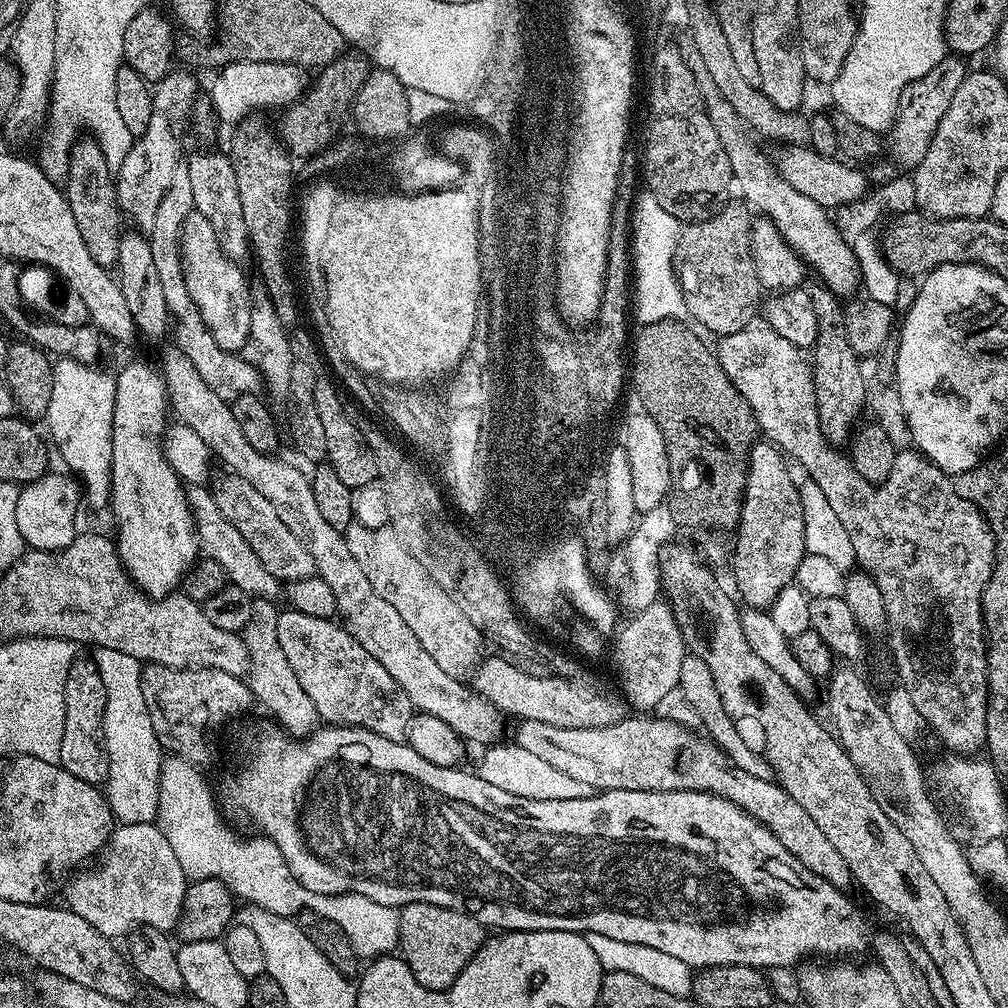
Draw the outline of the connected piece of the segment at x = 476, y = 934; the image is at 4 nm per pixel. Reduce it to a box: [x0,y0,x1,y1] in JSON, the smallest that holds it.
[399,902,486,992]

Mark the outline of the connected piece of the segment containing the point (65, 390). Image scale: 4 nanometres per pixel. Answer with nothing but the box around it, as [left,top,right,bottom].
[44,357,116,510]

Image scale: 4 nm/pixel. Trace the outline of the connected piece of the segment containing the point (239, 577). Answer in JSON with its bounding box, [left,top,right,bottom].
[187,484,282,601]

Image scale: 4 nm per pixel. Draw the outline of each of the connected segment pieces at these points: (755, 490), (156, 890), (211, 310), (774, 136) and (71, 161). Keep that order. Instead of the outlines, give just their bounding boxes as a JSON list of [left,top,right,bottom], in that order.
[[732,442,807,609],[63,823,190,938],[182,210,252,352],[700,39,810,145],[66,139,122,269]]

